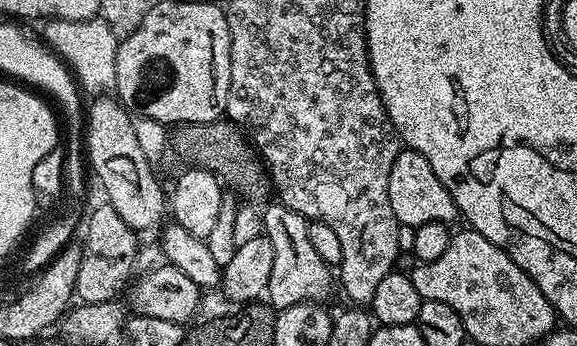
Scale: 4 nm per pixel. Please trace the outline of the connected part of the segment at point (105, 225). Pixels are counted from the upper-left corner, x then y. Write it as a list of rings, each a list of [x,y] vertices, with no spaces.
[[[101,202],[101,205],[90,214],[89,225],[85,228],[85,240],[83,239],[81,244],[79,278],[75,293],[81,304],[116,301],[119,297],[117,295],[121,291],[126,291],[127,285],[134,279],[133,272],[135,273],[137,268],[137,240],[138,233],[134,232],[131,226],[127,226],[123,218],[119,218],[119,210],[115,210],[112,204]]]

